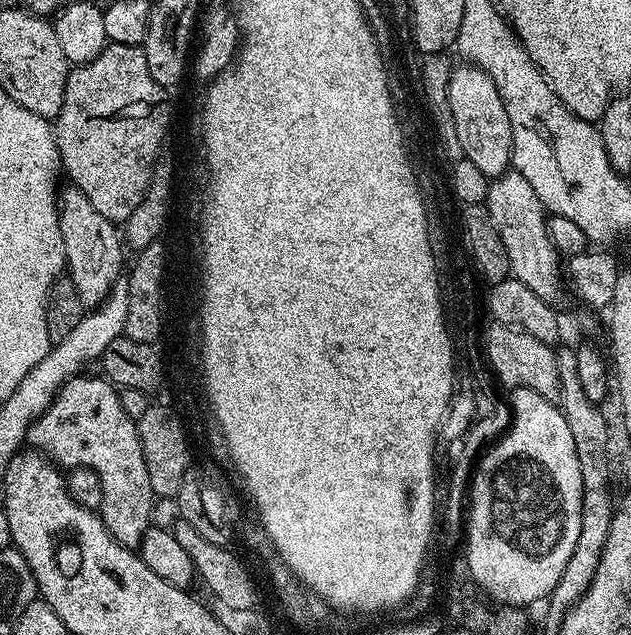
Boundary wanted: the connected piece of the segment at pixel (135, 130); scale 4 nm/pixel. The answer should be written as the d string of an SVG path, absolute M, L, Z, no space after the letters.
M108 44L107 48L101 51L101 55L97 55L97 59L93 59L84 65L74 66L67 74L63 106L59 116L54 118L53 121L55 145L59 148L61 169L66 176L67 173L71 176L70 182L82 191L85 199L89 199L89 203L93 203L93 207L97 207L97 211L101 211L101 215L105 215L105 219L116 223L125 223L129 219L129 215L133 215L133 211L137 211L141 199L145 199L147 188L151 182L151 172L155 169L159 139L162 137L164 126L167 124L167 105L163 101L167 94L167 91L161 89L157 79L153 79L153 75L149 75L149 63L145 59L142 48L137 45Z

